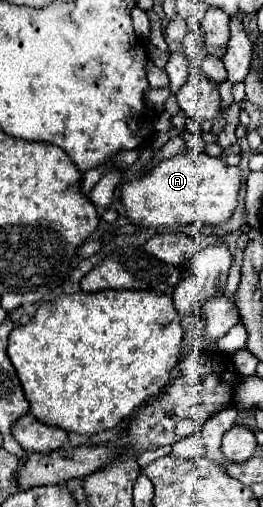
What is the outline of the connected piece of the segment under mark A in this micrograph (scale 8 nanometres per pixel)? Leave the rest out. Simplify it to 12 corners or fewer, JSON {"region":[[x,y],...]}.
{"region":[[186,150],[122,186],[144,228],[220,226],[242,174]]}

